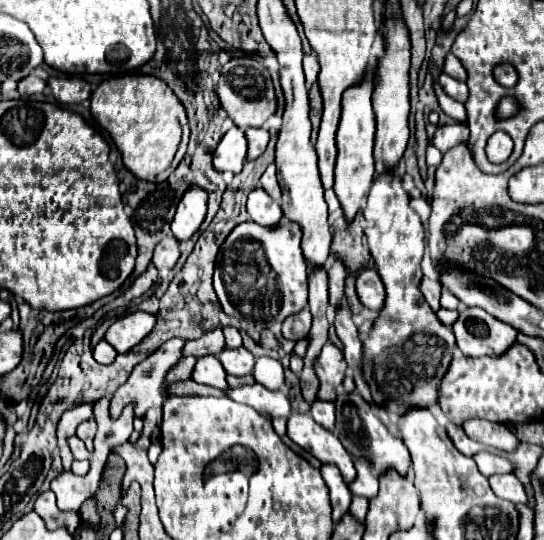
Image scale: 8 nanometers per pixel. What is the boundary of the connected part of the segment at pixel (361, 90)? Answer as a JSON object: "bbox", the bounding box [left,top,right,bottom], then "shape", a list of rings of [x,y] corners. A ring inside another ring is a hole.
{"bbox":[335,59,377,221],"shape":[[[371,59],[369,61],[369,69],[367,69],[367,75],[365,75],[365,79],[361,81],[361,85],[355,85],[355,87],[351,87],[351,89],[347,89],[345,93],[343,93],[343,113],[341,113],[341,123],[339,123],[339,129],[337,129],[337,149],[339,149],[339,155],[337,155],[337,165],[335,165],[335,195],[337,195],[337,199],[339,199],[339,203],[341,203],[341,209],[343,209],[343,213],[345,213],[345,219],[347,221],[353,221],[353,217],[357,215],[357,211],[361,209],[361,199],[363,199],[363,195],[369,191],[369,187],[371,187],[371,183],[373,183],[373,175],[375,175],[375,167],[373,167],[373,139],[375,139],[375,117],[373,117],[373,109],[371,109],[371,93],[373,93],[373,61],[377,61],[377,59]]]}

